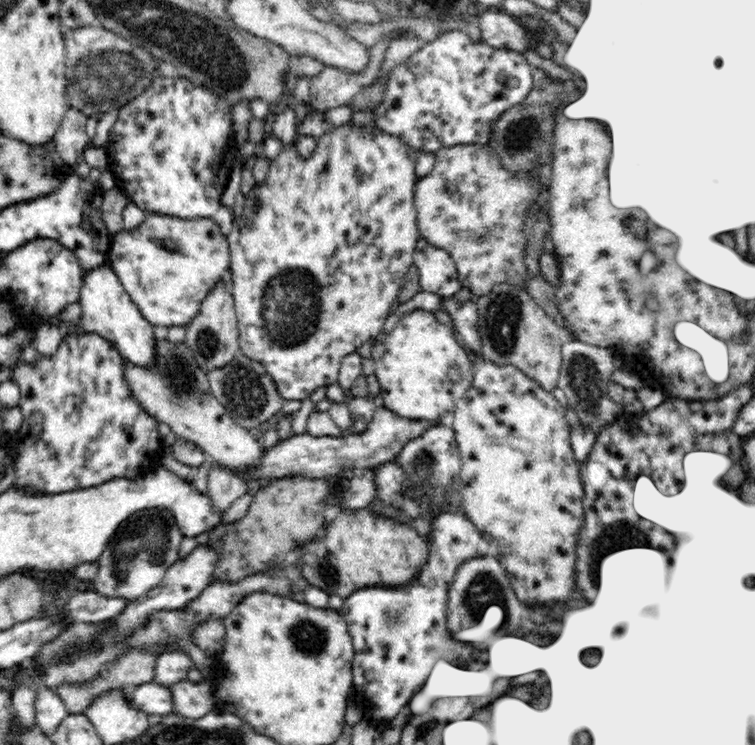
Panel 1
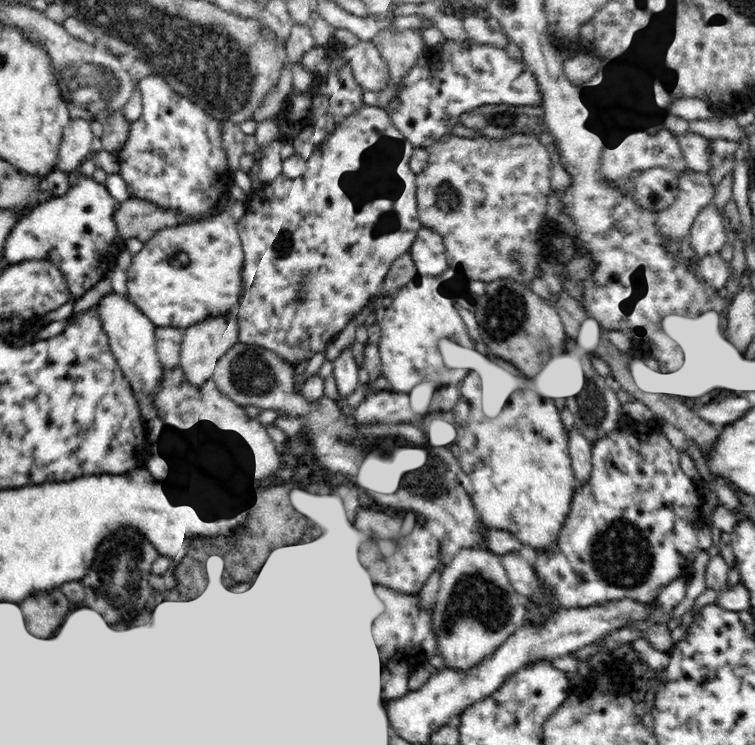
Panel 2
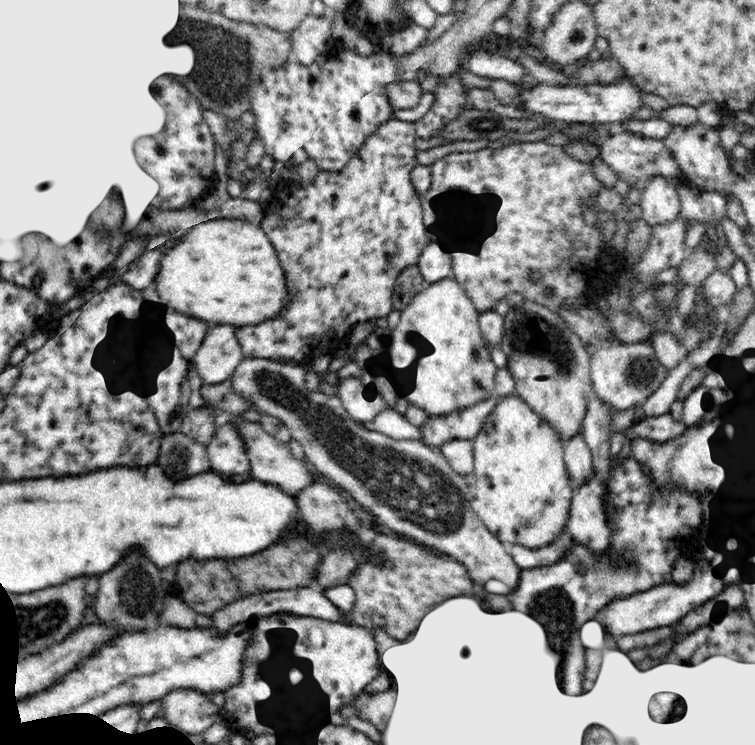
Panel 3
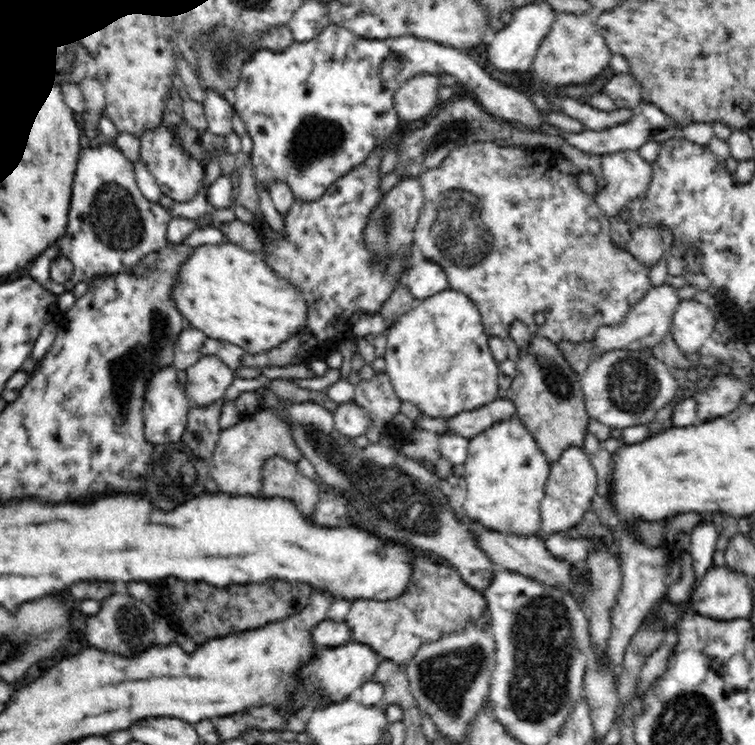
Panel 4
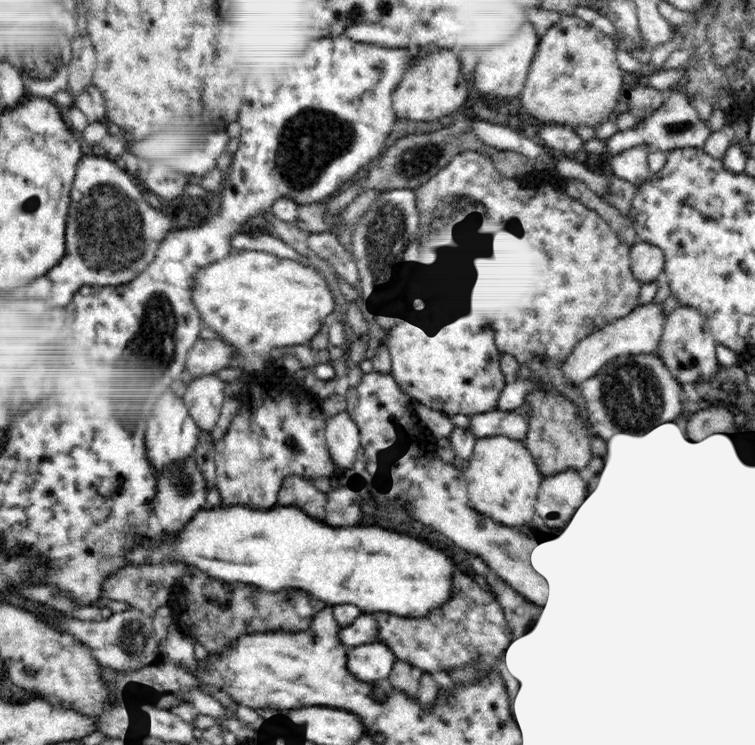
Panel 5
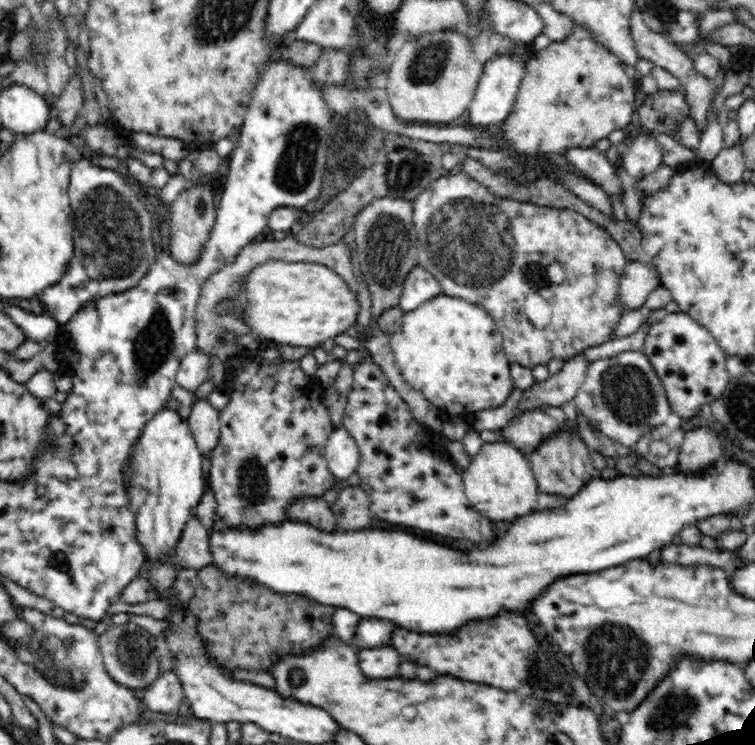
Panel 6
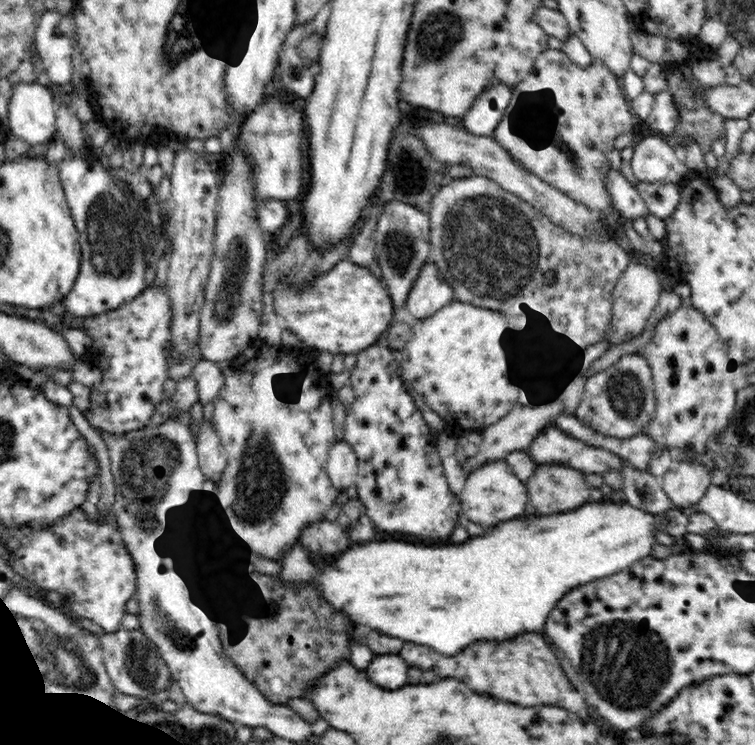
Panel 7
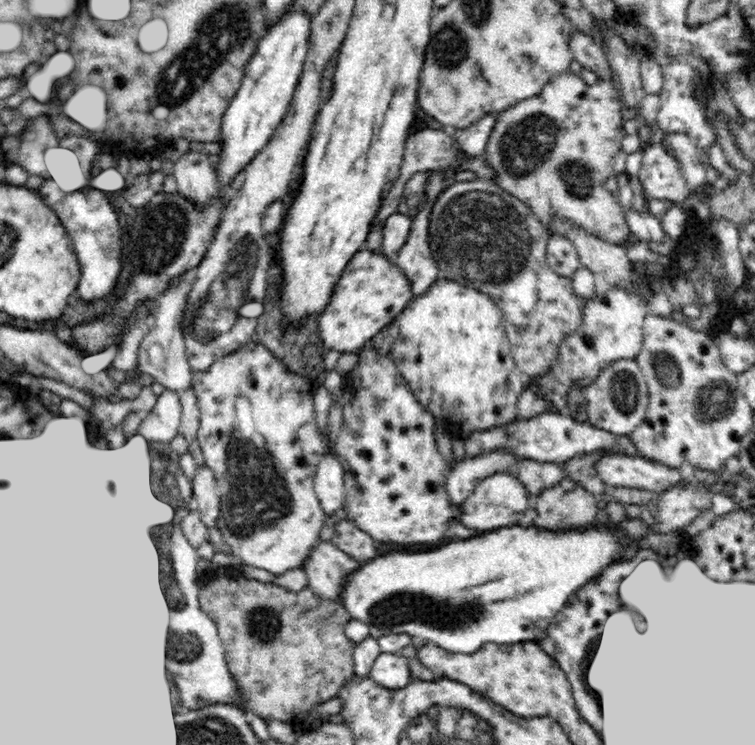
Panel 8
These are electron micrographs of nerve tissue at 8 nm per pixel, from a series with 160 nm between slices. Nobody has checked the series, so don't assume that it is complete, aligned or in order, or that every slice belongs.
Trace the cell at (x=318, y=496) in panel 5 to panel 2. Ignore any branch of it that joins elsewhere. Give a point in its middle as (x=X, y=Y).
(x=225, y=421)

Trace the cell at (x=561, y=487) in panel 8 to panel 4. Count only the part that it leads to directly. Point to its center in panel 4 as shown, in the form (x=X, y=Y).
(x=548, y=394)

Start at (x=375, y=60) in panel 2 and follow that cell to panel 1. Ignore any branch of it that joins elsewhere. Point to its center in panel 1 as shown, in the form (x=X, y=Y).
(x=270, y=11)

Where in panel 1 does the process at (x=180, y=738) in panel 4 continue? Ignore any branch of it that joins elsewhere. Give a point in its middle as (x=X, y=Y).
(x=193, y=699)

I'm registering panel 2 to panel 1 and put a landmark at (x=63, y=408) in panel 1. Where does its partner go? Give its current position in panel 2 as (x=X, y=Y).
(x=43, y=398)

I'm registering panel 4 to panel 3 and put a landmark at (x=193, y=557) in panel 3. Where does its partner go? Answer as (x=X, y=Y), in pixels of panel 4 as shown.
(x=186, y=572)

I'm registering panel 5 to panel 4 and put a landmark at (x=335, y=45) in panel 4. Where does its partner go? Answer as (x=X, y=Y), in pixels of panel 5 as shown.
(x=336, y=43)

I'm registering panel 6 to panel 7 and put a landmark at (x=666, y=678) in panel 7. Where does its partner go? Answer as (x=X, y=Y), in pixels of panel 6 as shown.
(x=661, y=681)

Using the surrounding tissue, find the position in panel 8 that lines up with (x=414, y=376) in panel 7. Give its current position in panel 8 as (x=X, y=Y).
(x=407, y=367)

